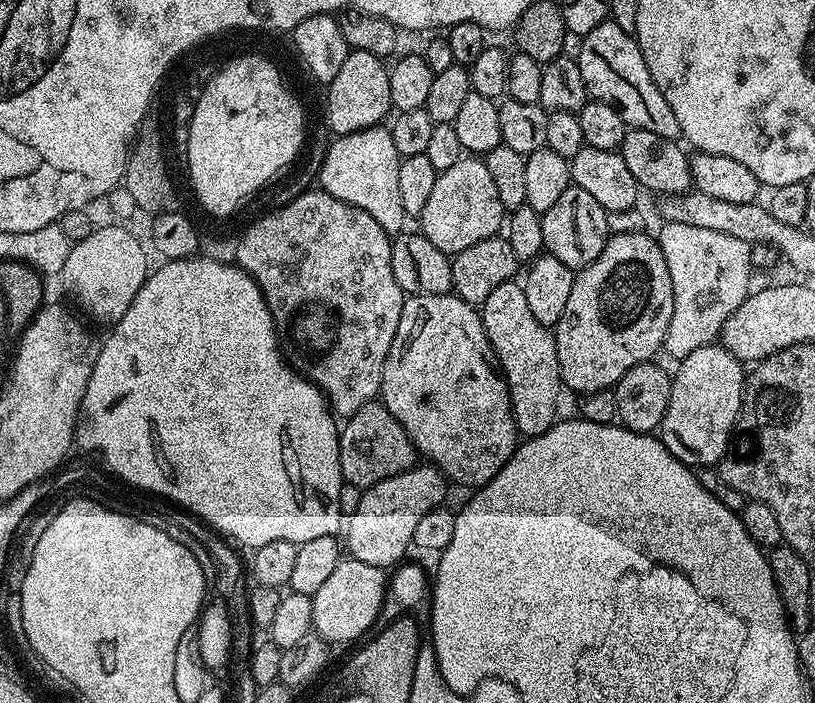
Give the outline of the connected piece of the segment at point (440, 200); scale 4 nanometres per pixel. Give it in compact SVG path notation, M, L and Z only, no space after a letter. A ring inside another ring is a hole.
M461 158L450 166L450 170L439 173L426 206L422 206L418 224L421 236L449 254L497 235L505 227L506 209L502 206L502 198L498 198L498 186L494 186L494 178L490 178L490 170L486 170L483 159Z

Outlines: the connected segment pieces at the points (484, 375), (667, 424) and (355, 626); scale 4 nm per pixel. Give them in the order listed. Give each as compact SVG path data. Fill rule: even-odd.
M412 294L405 299L404 305L402 306L402 318L398 318L398 330L394 334L394 342L390 346L390 354L386 354L386 362L384 363L384 369L382 370L382 382L380 383L380 394L378 397L379 403L386 406L386 410L390 410L390 414L394 414L394 418L398 418L400 425L406 430L406 434L412 439L412 445L416 447L417 453L425 461L431 462L435 467L439 468L444 473L445 477L449 481L452 480L456 484L465 484L468 490L479 490L485 487L489 482L495 480L498 470L502 470L502 466L506 466L506 462L513 456L518 447L518 433L516 431L516 423L512 417L512 403L510 402L510 394L508 393L508 387L504 381L504 374L500 370L499 364L496 363L496 355L492 353L492 347L490 342L486 338L486 330L484 329L484 322L481 313L477 311L473 305L467 304L465 300L460 299L455 294L449 294L446 296L421 296L419 294Z
M713 342L702 346L698 350L694 350L694 354L690 354L686 359L679 361L675 365L674 375L672 376L672 389L670 390L670 402L666 406L666 414L662 418L660 427L658 429L658 438L666 446L666 450L670 450L670 454L674 454L674 458L678 458L683 464L689 466L697 466L701 464L702 467L708 468L719 465L720 461L728 455L730 451L730 441L734 436L734 429L736 426L736 419L740 417L740 407L744 404L744 378L746 375L745 365L738 358L734 358L734 354L730 354L730 350L726 350L719 343Z
M341 558L338 566L334 566L330 579L313 594L312 597L312 626L315 635L328 641L329 645L348 644L356 640L368 627L380 619L380 610L386 604L386 572L378 566L366 566L366 562L358 562L351 558Z

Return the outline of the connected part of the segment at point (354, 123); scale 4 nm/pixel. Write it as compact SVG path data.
M366 50L349 51L346 62L338 70L334 82L326 85L328 101L324 112L328 115L328 128L336 136L354 134L358 130L377 127L387 112L393 111L390 98L390 68L381 57L366 54Z

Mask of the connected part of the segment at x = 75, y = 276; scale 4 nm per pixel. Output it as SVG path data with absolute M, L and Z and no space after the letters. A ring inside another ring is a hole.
M98 228L92 231L86 238L75 241L66 258L66 266L62 273L62 281L72 291L72 296L93 316L96 320L108 320L115 322L130 310L130 302L134 302L134 294L142 290L144 280L150 271L148 256L140 245L140 240L127 228Z

